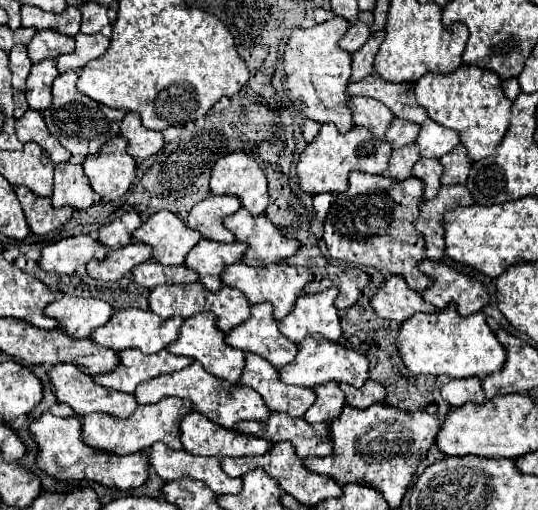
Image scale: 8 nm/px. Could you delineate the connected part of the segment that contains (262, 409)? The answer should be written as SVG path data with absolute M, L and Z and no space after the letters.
M195 361L193 365L189 365L181 371L165 373L165 375L159 375L159 377L151 379L151 381L145 381L135 391L135 397L137 397L139 403L155 403L161 397L169 397L169 395L179 397L179 399L191 399L197 413L203 413L205 417L209 417L211 421L215 421L215 423L219 423L221 427L227 427L227 429L231 429L235 423L243 421L243 419L267 421L267 417L271 415L271 409L267 407L263 397L259 397L259 393L255 393L255 389L251 389L247 385L229 387L223 379L207 373L199 365L199 361Z

